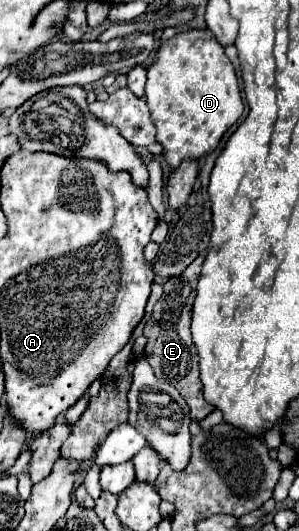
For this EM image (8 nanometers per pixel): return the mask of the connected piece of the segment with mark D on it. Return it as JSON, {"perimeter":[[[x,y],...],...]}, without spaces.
{"perimeter":[[[188,29],[176,33],[172,39],[166,39],[158,47],[154,63],[146,71],[146,101],[158,129],[156,139],[164,147],[164,157],[172,169],[178,167],[182,159],[200,159],[216,149],[226,129],[232,127],[244,111],[234,65],[226,57],[224,47],[214,39],[214,33],[208,29]]]}

